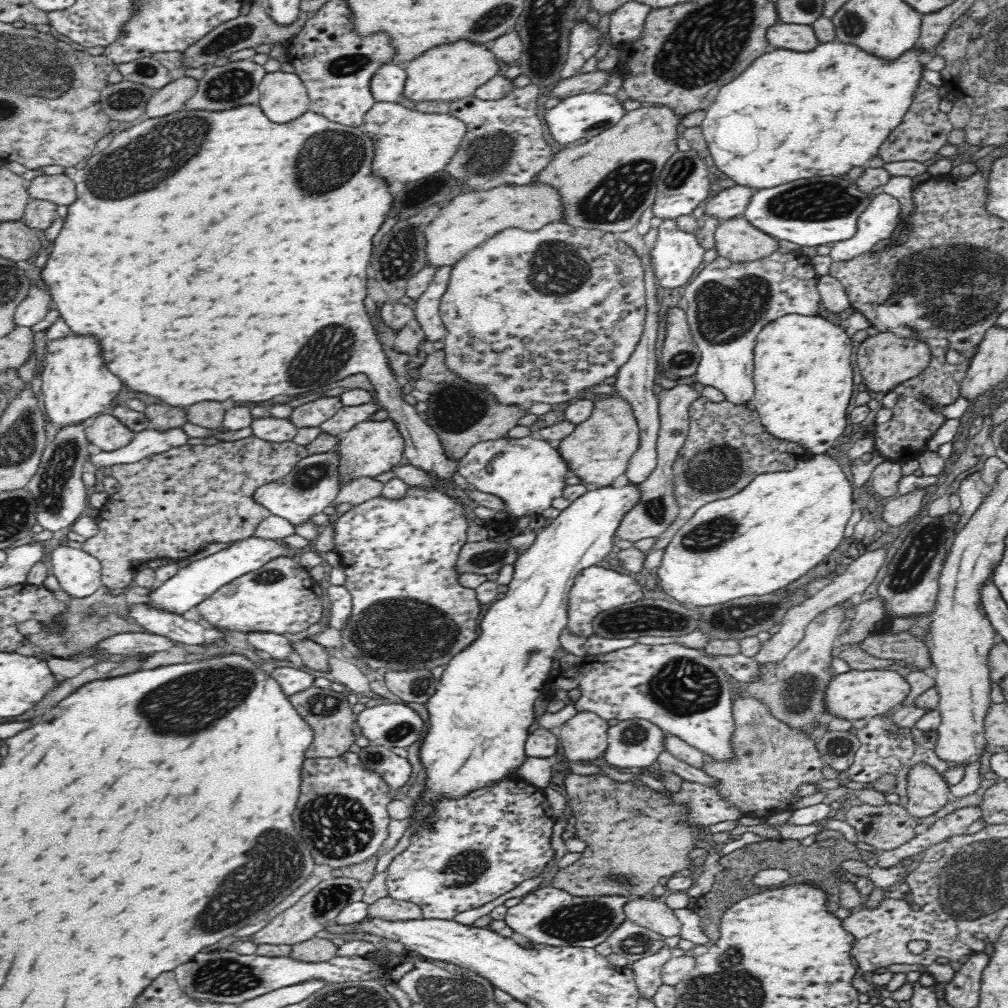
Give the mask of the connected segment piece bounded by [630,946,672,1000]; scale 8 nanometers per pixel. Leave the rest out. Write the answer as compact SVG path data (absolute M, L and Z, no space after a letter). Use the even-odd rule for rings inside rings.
M664 946L652 956L642 957L630 966L634 971L639 997L646 998L646 1000L653 999L658 992L658 988L663 984L661 979L663 964L666 964L671 958L671 949Z

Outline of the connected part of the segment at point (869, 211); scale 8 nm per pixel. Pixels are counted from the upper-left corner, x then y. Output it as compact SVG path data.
M880 193L874 196L857 220L857 231L852 238L834 243L829 256L833 261L852 260L868 253L872 246L884 238L890 238L899 224L901 204L897 198Z

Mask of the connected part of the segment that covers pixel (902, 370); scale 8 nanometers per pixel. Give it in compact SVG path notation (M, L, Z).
M879 332L868 336L857 350L857 364L863 384L871 395L882 396L894 392L898 385L918 376L931 361L931 350L926 342L916 336L900 337L893 332Z

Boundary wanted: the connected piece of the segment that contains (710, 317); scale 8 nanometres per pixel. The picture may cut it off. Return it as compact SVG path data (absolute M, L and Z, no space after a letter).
M773 252L760 260L732 262L718 256L704 265L686 286L687 321L701 354L696 380L726 395L726 402L745 406L754 398L754 347L761 328L789 314L824 313L817 287L820 275L800 252Z

